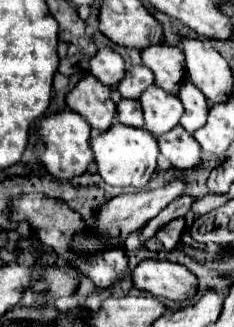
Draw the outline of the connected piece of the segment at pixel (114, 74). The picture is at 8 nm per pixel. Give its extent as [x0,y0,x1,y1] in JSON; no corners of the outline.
[90,46,126,88]

